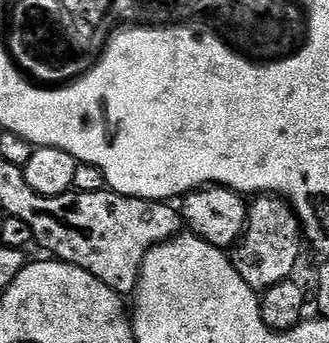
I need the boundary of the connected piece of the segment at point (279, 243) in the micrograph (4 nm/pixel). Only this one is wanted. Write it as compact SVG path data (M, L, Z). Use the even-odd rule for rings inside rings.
M272 194L255 197L249 203L246 216L246 230L232 250L232 261L240 280L255 292L265 292L276 284L287 281L298 266L302 254L304 238L302 225L294 214L294 209L284 198Z

